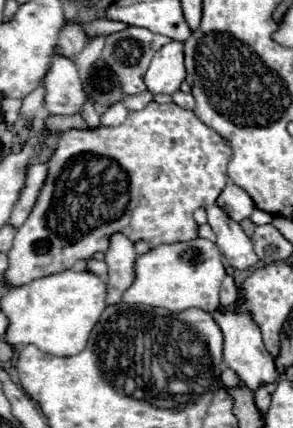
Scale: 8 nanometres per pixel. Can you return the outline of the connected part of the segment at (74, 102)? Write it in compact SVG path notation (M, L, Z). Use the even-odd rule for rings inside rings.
M64 56L52 58L50 68L44 76L44 86L46 86L44 108L50 114L62 114L62 116L78 114L84 102L90 100L88 92L82 86L76 66Z

